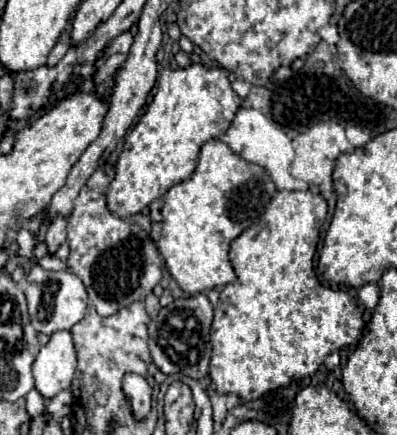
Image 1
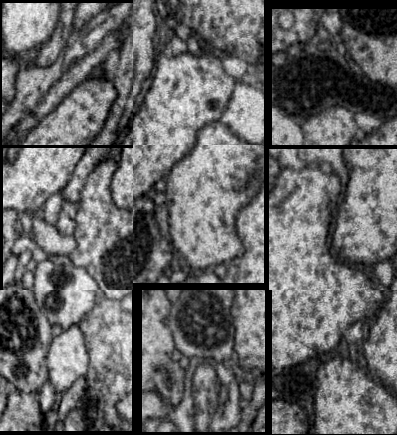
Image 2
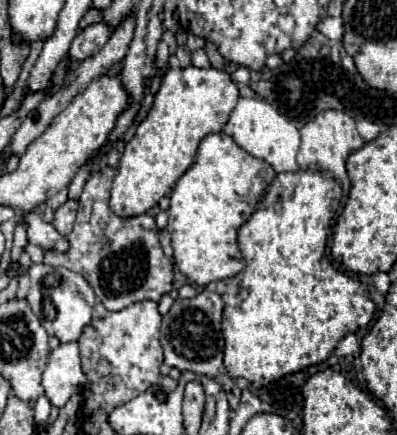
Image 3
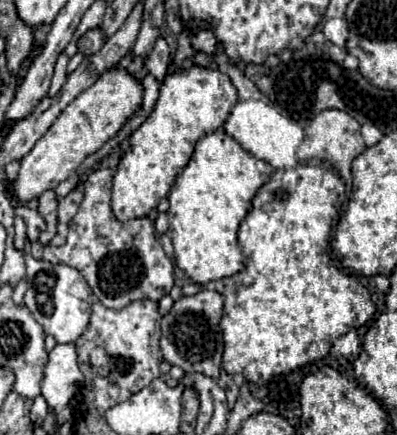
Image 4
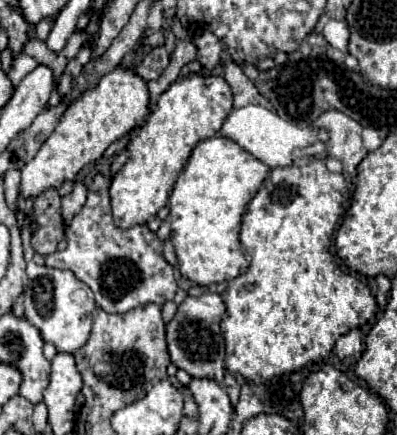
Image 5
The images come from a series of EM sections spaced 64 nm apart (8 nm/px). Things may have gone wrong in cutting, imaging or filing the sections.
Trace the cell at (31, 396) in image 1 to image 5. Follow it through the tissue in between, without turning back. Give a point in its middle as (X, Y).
(41, 416)

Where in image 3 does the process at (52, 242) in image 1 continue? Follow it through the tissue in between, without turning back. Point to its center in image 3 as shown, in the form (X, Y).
(65, 218)

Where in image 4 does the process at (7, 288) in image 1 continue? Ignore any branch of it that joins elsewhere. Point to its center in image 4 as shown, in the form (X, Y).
(13, 338)

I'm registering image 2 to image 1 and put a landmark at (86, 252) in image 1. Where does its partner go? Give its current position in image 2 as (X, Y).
(96, 243)

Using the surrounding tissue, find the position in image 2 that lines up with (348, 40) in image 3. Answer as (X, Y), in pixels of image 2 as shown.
(349, 36)

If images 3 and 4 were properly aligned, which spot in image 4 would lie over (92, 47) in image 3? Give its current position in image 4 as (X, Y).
(93, 44)

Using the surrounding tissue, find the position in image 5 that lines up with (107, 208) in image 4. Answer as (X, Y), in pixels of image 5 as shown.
(107, 211)

